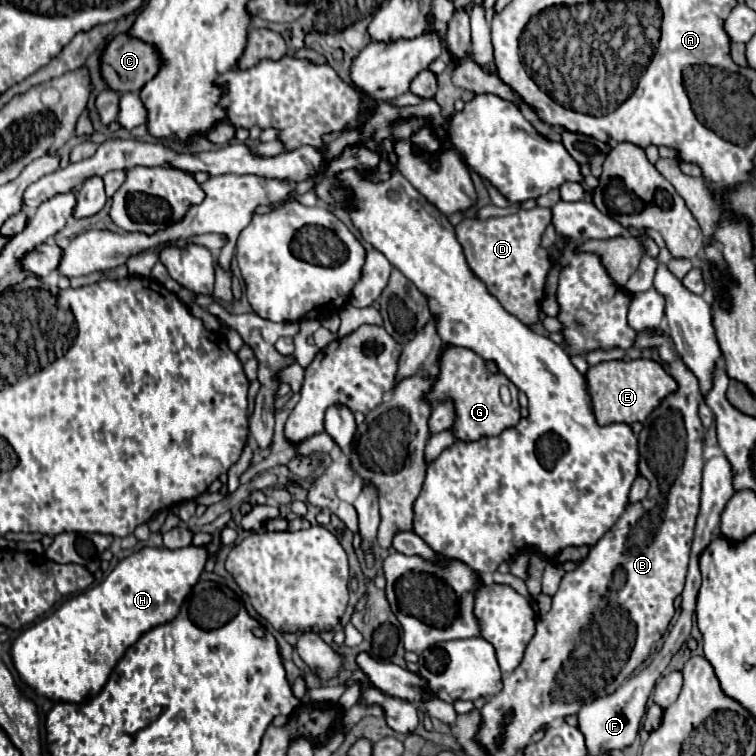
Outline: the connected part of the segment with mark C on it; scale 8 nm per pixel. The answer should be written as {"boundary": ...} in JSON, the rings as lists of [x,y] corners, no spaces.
{"boundary":[[[117,35],[103,53],[103,77],[111,89],[119,93],[141,91],[161,67],[159,53],[153,45],[131,37]]]}

